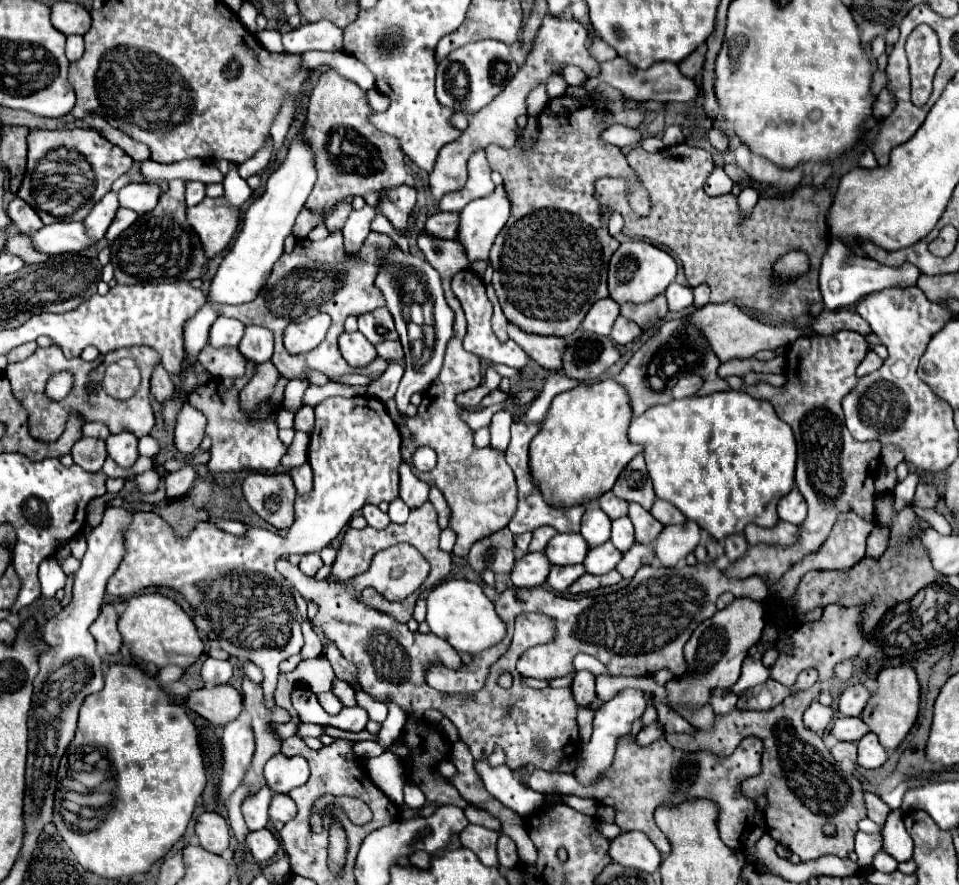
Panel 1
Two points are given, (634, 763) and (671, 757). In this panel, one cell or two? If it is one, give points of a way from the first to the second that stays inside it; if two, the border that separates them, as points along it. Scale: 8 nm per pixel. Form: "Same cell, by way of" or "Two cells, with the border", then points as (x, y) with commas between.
Same cell, by way of (652, 767)

